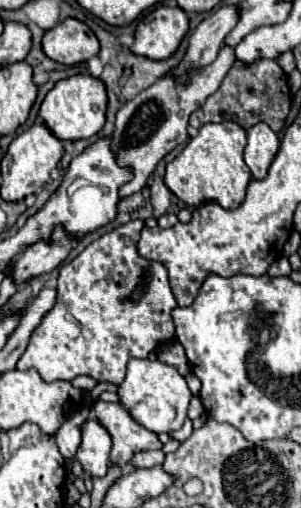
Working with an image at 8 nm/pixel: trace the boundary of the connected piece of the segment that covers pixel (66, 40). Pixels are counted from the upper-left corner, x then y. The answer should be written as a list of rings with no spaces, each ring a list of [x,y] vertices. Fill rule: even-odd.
[[[67,18],[55,28],[47,30],[41,46],[45,56],[67,66],[87,62],[89,58],[99,54],[97,38],[83,22],[75,18]]]

